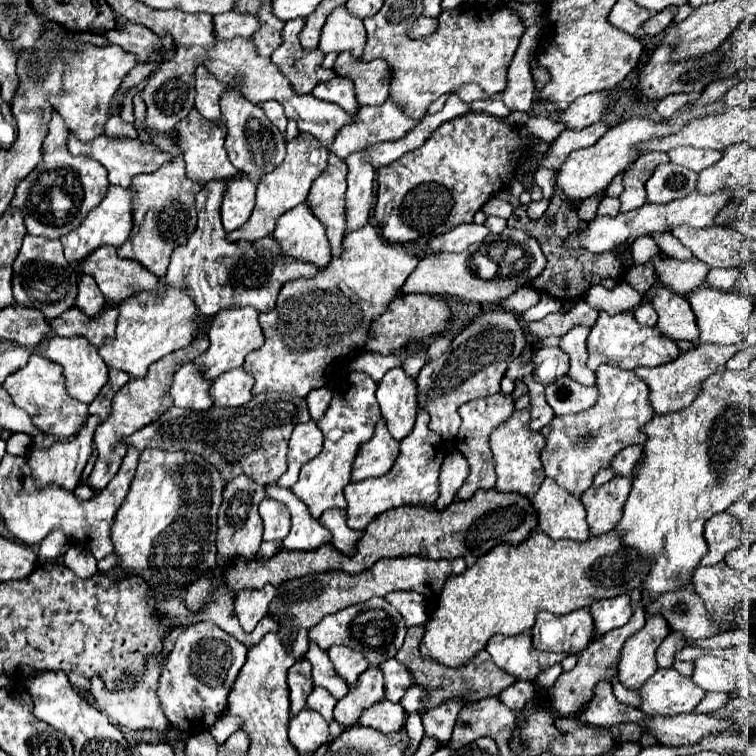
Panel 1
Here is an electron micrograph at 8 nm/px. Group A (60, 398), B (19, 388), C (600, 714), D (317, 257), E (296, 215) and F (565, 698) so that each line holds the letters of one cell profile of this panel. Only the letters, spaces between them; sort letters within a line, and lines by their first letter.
A B
C
D E
F

